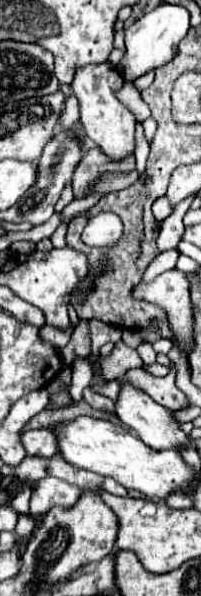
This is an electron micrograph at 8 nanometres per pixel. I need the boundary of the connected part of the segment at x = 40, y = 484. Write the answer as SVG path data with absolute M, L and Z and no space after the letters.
M54 476L38 480L30 498L30 514L34 518L34 524L38 526L50 508L72 508L78 498L80 492L76 486L70 486Z

